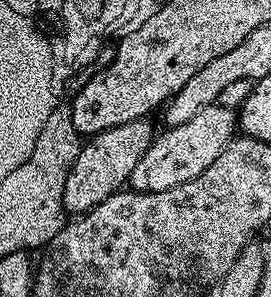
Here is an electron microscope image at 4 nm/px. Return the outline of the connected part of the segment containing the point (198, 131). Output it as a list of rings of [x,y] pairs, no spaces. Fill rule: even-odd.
[[[215,103],[204,107],[204,111],[192,115],[192,119],[188,119],[188,123],[171,126],[165,130],[167,133],[159,132],[150,142],[148,151],[133,168],[128,182],[129,188],[136,193],[168,191],[172,187],[180,187],[180,183],[188,183],[192,179],[196,179],[196,175],[200,175],[205,169],[212,167],[212,163],[216,163],[216,155],[220,155],[220,151],[224,151],[224,147],[236,133],[235,110],[233,108],[230,110],[228,106],[222,104]]]

